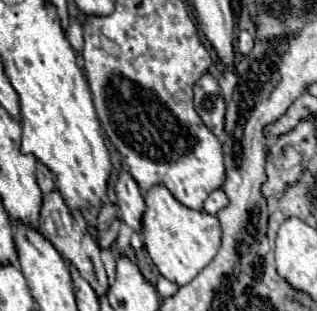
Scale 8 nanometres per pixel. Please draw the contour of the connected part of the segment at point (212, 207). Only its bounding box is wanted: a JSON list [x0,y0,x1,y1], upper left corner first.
[205,189,227,215]

